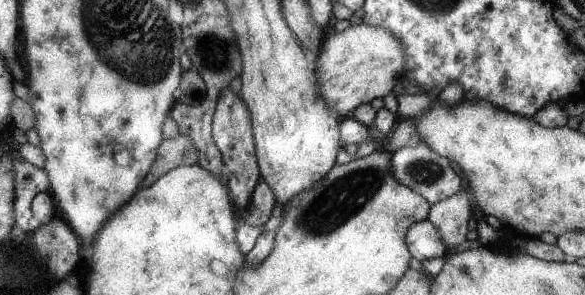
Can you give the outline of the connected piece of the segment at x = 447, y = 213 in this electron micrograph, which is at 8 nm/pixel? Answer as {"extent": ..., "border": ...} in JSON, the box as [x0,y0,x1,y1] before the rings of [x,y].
{"extent":[427,178,474,251],"border":[[[464,178],[460,192],[431,204],[427,219],[439,230],[449,251],[466,241],[468,222],[474,216],[468,190],[469,184]]]}

